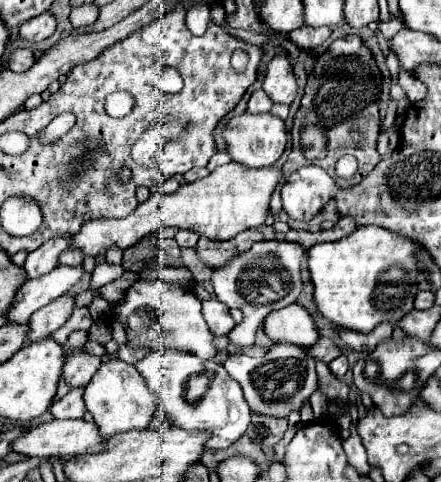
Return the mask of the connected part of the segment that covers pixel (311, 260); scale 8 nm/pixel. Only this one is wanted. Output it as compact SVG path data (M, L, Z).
M359 226L347 238L315 244L307 252L307 270L313 282L313 302L317 310L333 324L357 332L371 332L379 322L399 322L407 312L413 310L417 284L411 278L417 272L417 250L419 246L413 244L413 240L397 236L379 226Z

